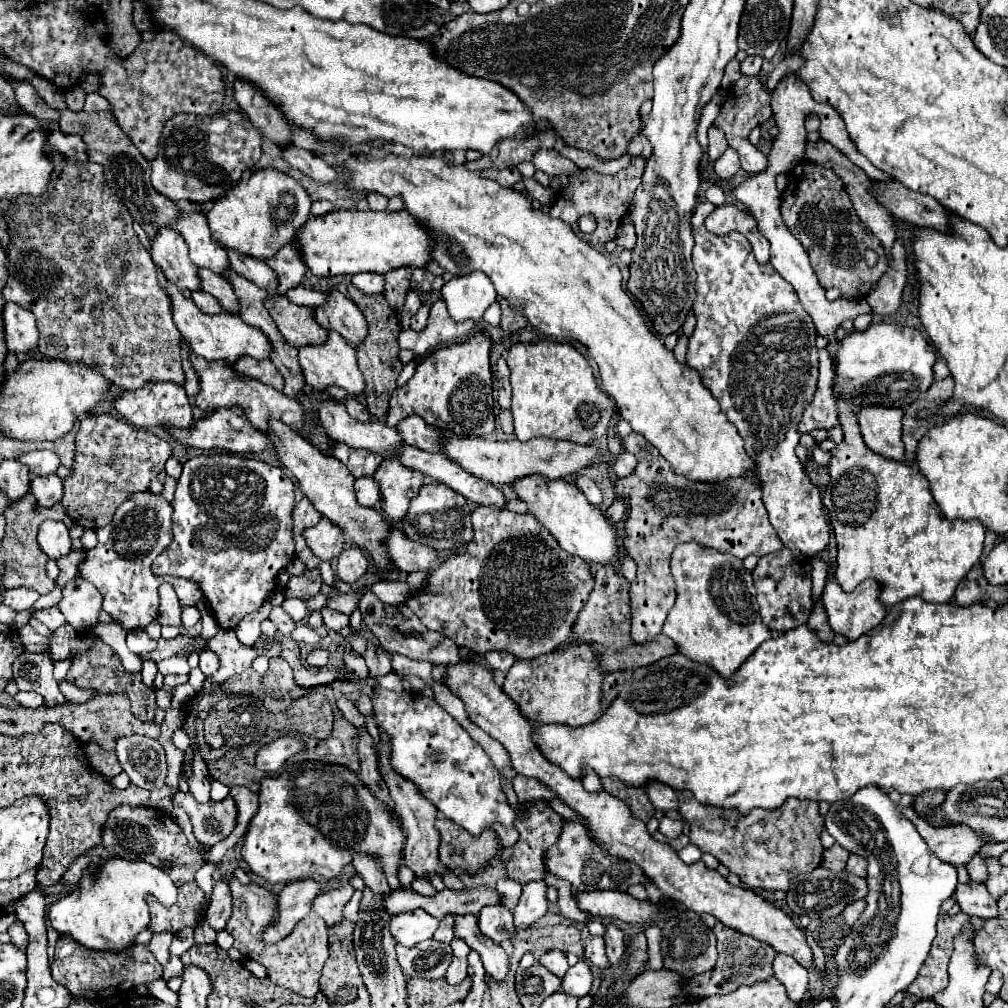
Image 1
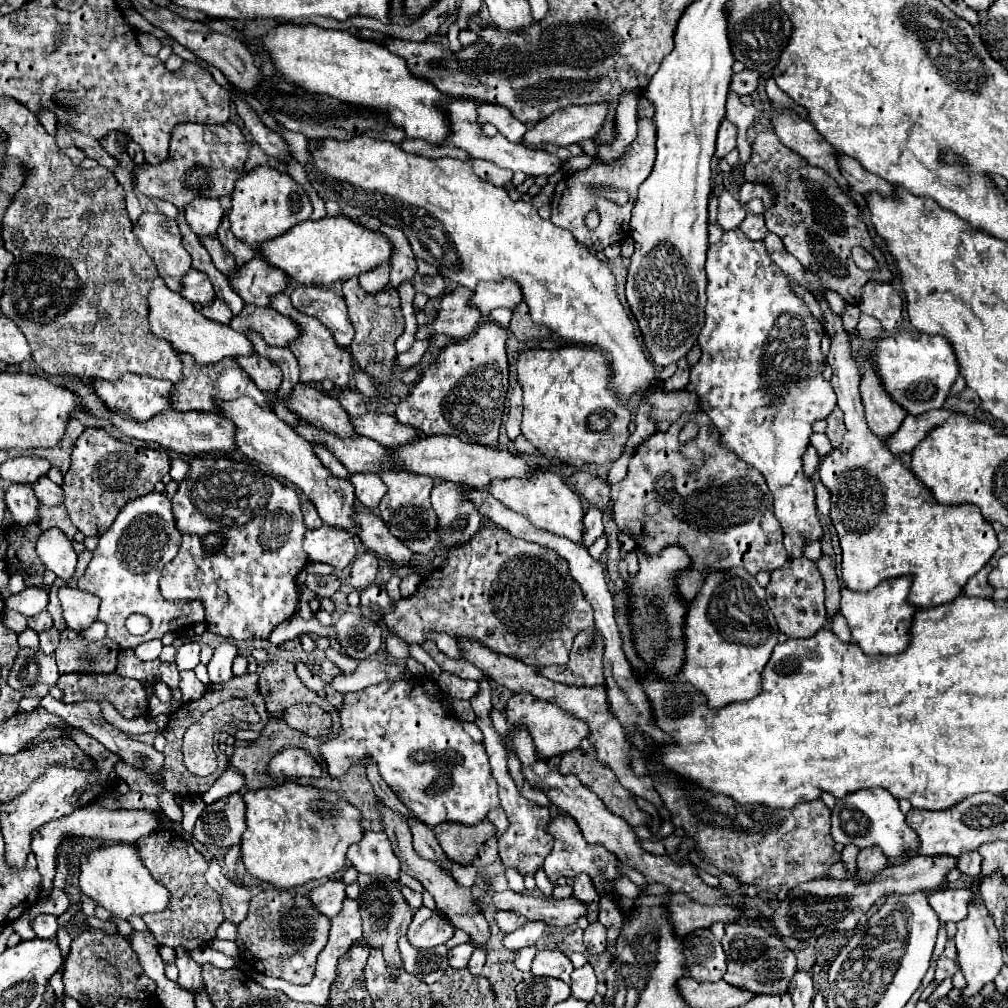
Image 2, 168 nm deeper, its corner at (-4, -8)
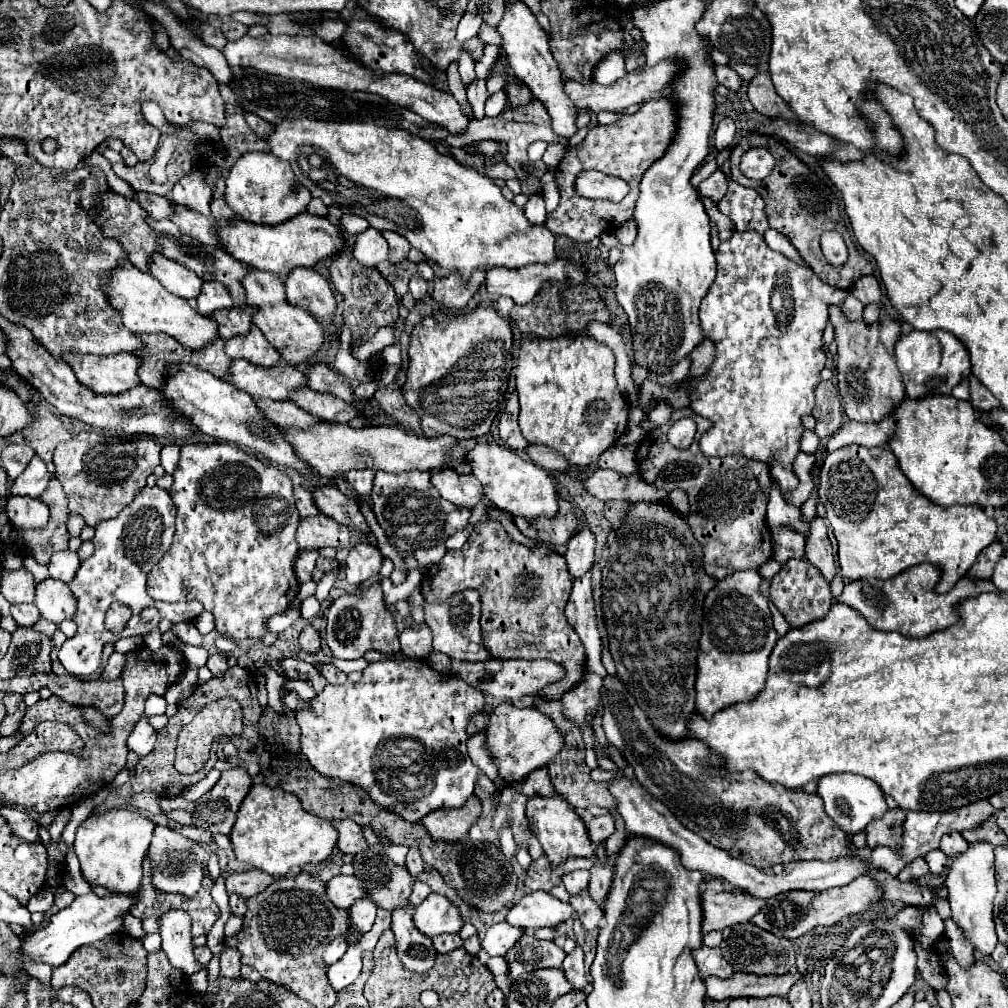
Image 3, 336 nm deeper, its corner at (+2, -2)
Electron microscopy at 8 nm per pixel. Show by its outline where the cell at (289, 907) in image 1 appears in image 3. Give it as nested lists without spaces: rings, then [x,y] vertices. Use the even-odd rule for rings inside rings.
[[[333,876],[327,882],[327,896],[337,908],[349,908],[357,898],[365,898],[365,890],[355,876]]]

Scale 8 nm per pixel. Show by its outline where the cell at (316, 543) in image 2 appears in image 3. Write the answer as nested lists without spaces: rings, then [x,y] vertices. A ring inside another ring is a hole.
[[[321,512],[317,516],[303,518],[297,528],[297,544],[301,550],[321,550],[321,548],[349,548],[349,528],[337,524]]]

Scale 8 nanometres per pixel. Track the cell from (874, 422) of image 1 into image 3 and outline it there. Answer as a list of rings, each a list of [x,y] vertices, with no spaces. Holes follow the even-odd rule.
[[[839,306],[829,308],[829,320],[835,326],[835,340],[839,346],[837,386],[843,398],[845,414],[849,416],[849,420],[857,422],[879,422],[891,416],[905,398],[905,388],[893,356],[893,346],[901,336],[899,322],[891,320],[889,316],[881,318],[875,324],[865,324],[863,320],[849,322],[841,314]]]

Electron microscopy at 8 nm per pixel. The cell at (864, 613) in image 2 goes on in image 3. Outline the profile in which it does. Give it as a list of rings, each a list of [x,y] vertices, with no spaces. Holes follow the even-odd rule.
[[[917,564],[915,568],[907,568],[905,572],[889,580],[867,578],[867,580],[847,582],[837,602],[855,608],[873,628],[879,628],[881,632],[885,630],[885,632],[899,632],[909,638],[923,638],[935,630],[943,630],[957,622],[957,614],[953,612],[953,608],[955,604],[959,604],[959,600],[967,596],[977,596],[981,592],[997,592],[993,582],[961,578],[951,592],[935,594],[933,588],[937,580],[939,580],[939,570],[935,566]]]

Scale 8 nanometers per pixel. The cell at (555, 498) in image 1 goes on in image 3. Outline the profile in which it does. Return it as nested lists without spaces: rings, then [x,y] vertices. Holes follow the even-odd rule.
[[[475,444],[473,450],[469,450],[467,458],[471,460],[471,468],[475,478],[481,482],[487,500],[513,514],[513,516],[523,516],[523,518],[555,518],[559,512],[559,492],[551,480],[551,476],[539,468],[537,464],[533,464],[527,456],[511,452],[507,446],[499,446],[499,444]]]

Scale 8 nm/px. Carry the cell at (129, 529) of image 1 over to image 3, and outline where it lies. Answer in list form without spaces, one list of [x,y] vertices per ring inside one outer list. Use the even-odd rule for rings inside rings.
[[[153,486],[153,488],[143,488],[135,500],[119,512],[119,516],[111,520],[103,520],[101,524],[95,526],[95,552],[91,558],[81,562],[75,578],[69,582],[71,592],[77,598],[77,614],[75,622],[79,626],[77,634],[69,640],[59,650],[59,660],[65,666],[65,670],[73,676],[91,676],[101,664],[101,650],[107,642],[117,642],[119,638],[125,636],[145,636],[151,630],[159,626],[163,618],[169,622],[191,622],[195,620],[201,612],[203,606],[199,602],[177,602],[177,604],[167,604],[167,602],[155,602],[147,596],[147,572],[157,564],[157,560],[169,550],[175,534],[175,506],[169,498],[169,492]],[[111,602],[121,602],[131,608],[131,620],[123,628],[123,632],[113,634],[103,626],[103,618]],[[155,606],[159,610],[157,618],[151,622],[143,624],[139,618],[141,608]],[[79,658],[87,662],[79,662]]]

